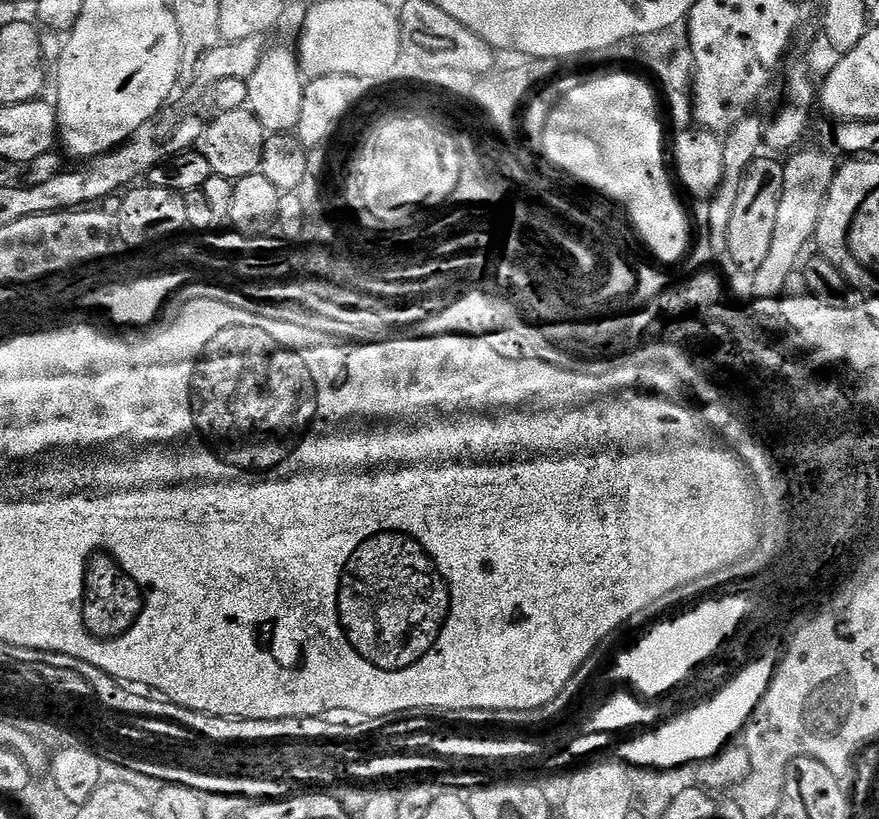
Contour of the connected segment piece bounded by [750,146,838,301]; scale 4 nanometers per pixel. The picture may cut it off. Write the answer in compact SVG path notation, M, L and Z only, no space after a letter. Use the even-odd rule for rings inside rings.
M804 146L793 151L784 164L782 202L778 202L774 242L770 242L770 251L766 254L766 262L762 262L762 266L750 278L752 292L760 300L773 299L772 301L775 301L787 289L784 287L788 284L788 275L795 270L796 263L798 263L797 268L801 263L800 255L804 252L804 244L811 245L813 243L818 218L822 214L822 206L830 194L830 186L836 176L838 164L837 161L832 161L831 154L823 152L820 148L808 147Z

